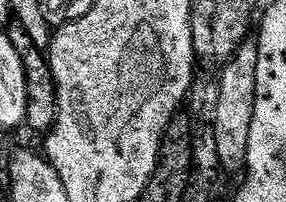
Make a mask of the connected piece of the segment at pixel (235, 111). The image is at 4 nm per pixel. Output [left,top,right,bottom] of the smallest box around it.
[212,43,258,173]

